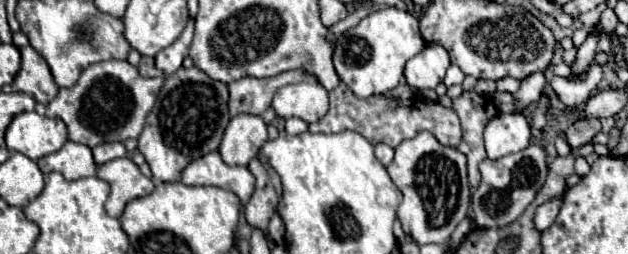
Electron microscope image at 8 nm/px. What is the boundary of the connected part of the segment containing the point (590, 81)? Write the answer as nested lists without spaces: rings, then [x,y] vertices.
[[[593,65],[591,71],[589,71],[589,75],[585,77],[585,81],[569,81],[569,79],[565,79],[565,77],[553,77],[553,79],[549,81],[549,85],[551,85],[551,89],[555,91],[557,99],[559,99],[565,107],[577,109],[577,107],[581,107],[581,105],[591,97],[591,93],[597,89],[597,85],[599,85],[599,81],[601,81],[601,75],[603,75],[601,65]]]

